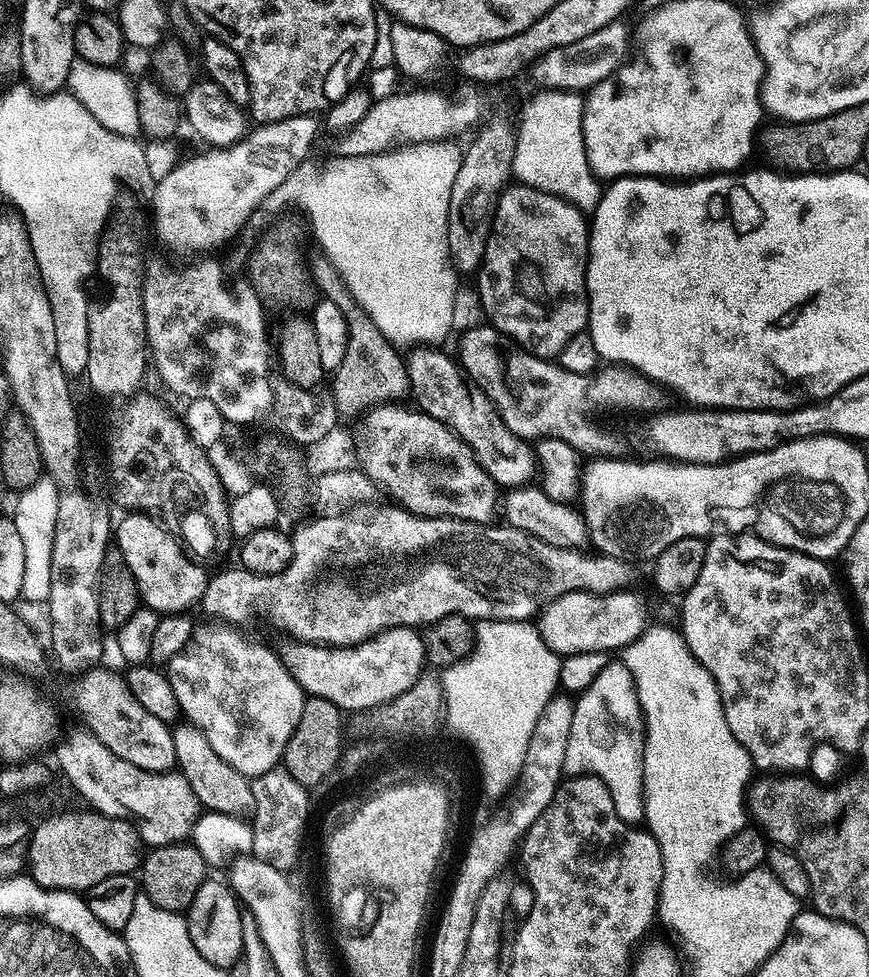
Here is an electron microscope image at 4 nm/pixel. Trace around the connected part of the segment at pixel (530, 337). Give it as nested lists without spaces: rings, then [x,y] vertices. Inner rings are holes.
[[[515,186],[516,188],[505,187],[503,191],[499,193],[498,199],[494,204],[494,211],[500,215],[498,218],[498,234],[496,234],[496,240],[494,240],[494,246],[500,246],[496,248],[498,252],[492,252],[490,260],[486,262],[486,266],[480,266],[474,273],[474,280],[476,280],[476,292],[480,295],[480,308],[484,311],[484,316],[489,325],[495,328],[500,333],[501,337],[513,340],[513,345],[519,346],[525,352],[532,352],[535,356],[542,356],[545,358],[555,357],[555,352],[560,352],[576,335],[583,333],[586,328],[588,320],[588,307],[586,305],[586,293],[584,291],[584,266],[586,263],[585,257],[582,253],[582,247],[585,245],[588,236],[588,227],[586,225],[586,216],[581,209],[576,205],[568,203],[563,200],[561,196],[555,196],[549,192],[543,192],[537,188],[525,188],[523,186]],[[516,304],[520,308],[532,308],[532,332],[523,332],[520,329],[520,312],[516,309]]]

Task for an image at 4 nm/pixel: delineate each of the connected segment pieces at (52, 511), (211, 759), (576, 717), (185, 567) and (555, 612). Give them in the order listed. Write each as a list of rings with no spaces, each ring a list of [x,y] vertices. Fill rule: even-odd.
[[[45,474],[16,499],[14,519],[25,550],[25,573],[20,595],[32,604],[43,605],[50,598],[50,558],[54,546],[54,530],[58,522],[58,502],[61,490],[51,476]]]
[[[180,722],[173,727],[172,737],[177,769],[190,784],[201,807],[207,811],[230,813],[239,817],[251,813],[254,796],[249,777],[234,770],[228,762],[219,758],[200,728],[187,722]]]
[[[622,662],[605,663],[598,675],[594,676],[587,688],[579,693],[580,697],[575,697],[574,707],[572,710],[572,721],[570,722],[570,738],[566,742],[566,758],[564,759],[564,771],[568,774],[587,774],[596,776],[608,787],[610,794],[614,798],[614,810],[618,810],[618,818],[625,820],[627,824],[636,824],[644,819],[644,771],[640,765],[644,759],[644,722],[640,714],[640,703],[636,697],[636,683],[630,674],[630,670]]]
[[[124,514],[120,520],[120,525],[117,528],[115,525],[114,544],[120,549],[126,566],[130,566],[130,574],[134,574],[134,582],[140,591],[143,607],[157,614],[180,614],[188,610],[191,604],[199,605],[204,599],[204,591],[210,579],[209,573],[204,573],[196,565],[199,563],[189,555],[184,544],[163,523],[146,518],[142,524],[141,519],[143,517],[138,514]]]
[[[615,590],[613,592],[571,592],[562,594],[550,602],[538,616],[540,637],[557,656],[577,656],[583,652],[603,652],[622,650],[634,642],[649,627],[648,608],[636,592]]]

